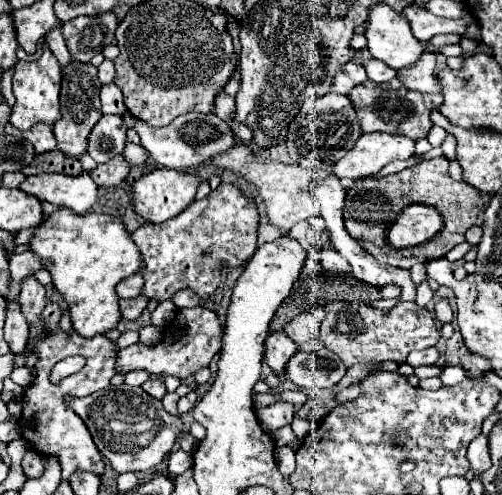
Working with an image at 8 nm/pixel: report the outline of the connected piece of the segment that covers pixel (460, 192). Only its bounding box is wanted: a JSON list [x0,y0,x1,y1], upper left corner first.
[343,157,483,261]

